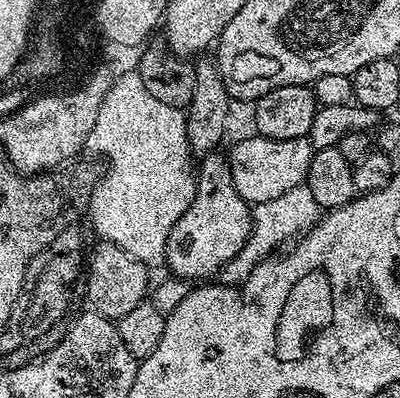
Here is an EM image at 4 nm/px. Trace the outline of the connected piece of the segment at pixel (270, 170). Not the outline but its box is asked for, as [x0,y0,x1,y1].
[227,135,314,207]

